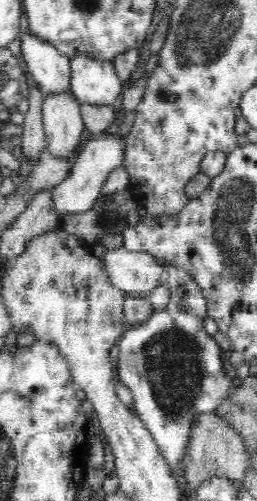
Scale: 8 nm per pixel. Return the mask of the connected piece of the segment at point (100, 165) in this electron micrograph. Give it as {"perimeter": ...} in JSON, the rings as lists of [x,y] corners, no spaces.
{"perimeter":[[[110,134],[103,139],[90,139],[84,145],[83,151],[74,157],[75,163],[70,176],[50,191],[50,206],[48,207],[58,217],[90,210],[98,200],[98,192],[100,192],[103,180],[112,170],[123,166],[124,155],[125,143],[118,134]]]}

